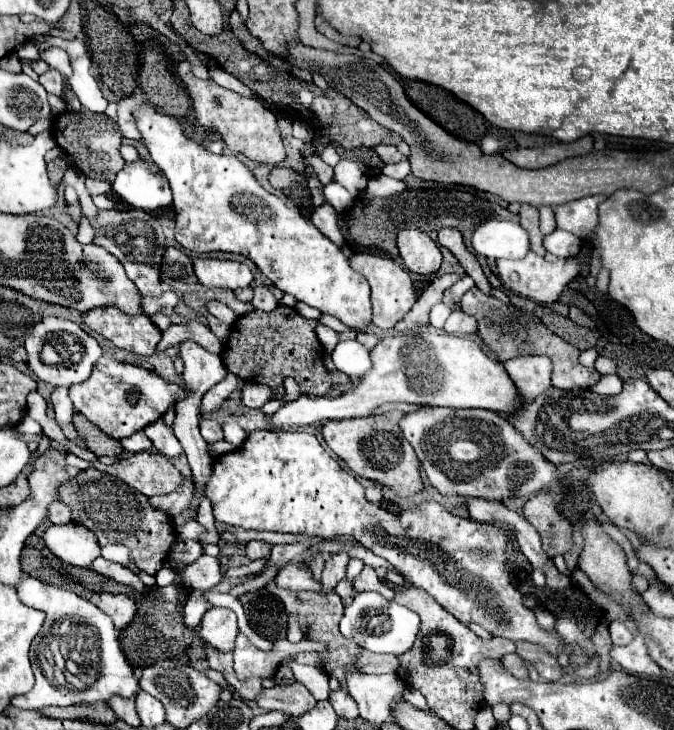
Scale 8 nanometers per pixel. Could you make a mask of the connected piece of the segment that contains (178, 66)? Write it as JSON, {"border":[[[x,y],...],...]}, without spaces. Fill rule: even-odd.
{"border":[[[187,60],[175,62],[173,68],[175,68],[177,76],[183,80],[185,88],[191,96],[191,106],[193,106],[197,122],[205,130],[219,132],[225,146],[231,152],[243,154],[249,160],[259,162],[259,164],[277,164],[285,158],[285,146],[283,146],[283,140],[277,132],[275,114],[271,110],[267,110],[257,98],[245,98],[245,96],[235,94],[227,88],[221,88],[213,80],[201,80],[201,78],[193,76]]]}

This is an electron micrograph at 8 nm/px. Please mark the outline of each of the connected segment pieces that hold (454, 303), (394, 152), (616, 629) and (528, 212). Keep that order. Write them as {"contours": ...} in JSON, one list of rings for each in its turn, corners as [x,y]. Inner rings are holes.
{"contours":[[[[469,276],[459,278],[451,288],[447,288],[443,292],[443,304],[447,304],[451,310],[459,310],[461,308],[461,296],[471,290],[475,286],[475,282]]],[[[379,144],[373,148],[377,152],[377,156],[387,164],[387,162],[401,162],[405,160],[405,156],[395,148],[395,146],[387,146],[387,144]]],[[[619,620],[611,622],[611,640],[613,640],[615,646],[627,646],[627,644],[633,642],[633,638],[635,636],[633,636],[633,632],[627,624],[623,624]]],[[[521,204],[521,212],[519,212],[519,218],[521,218],[521,226],[527,230],[529,234],[529,242],[531,242],[531,250],[539,256],[545,256],[545,248],[543,248],[543,234],[539,232],[539,210],[535,206],[529,206],[529,204]]]]}

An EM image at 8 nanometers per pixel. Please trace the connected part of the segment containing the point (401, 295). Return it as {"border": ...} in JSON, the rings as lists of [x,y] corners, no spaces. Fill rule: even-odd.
{"border":[[[357,252],[349,258],[349,264],[353,270],[357,270],[359,274],[363,274],[371,286],[371,304],[373,304],[373,324],[379,328],[393,328],[397,320],[401,320],[411,306],[417,300],[415,288],[413,288],[413,280],[407,274],[407,270],[403,270],[393,258],[387,256],[379,256],[379,254],[367,254],[367,252]]]}

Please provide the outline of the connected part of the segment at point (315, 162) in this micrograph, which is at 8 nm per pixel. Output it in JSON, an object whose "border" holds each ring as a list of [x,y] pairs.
{"border":[[[316,154],[309,157],[309,163],[315,170],[320,182],[323,185],[327,185],[333,180],[333,168],[327,165],[323,160]]]}

